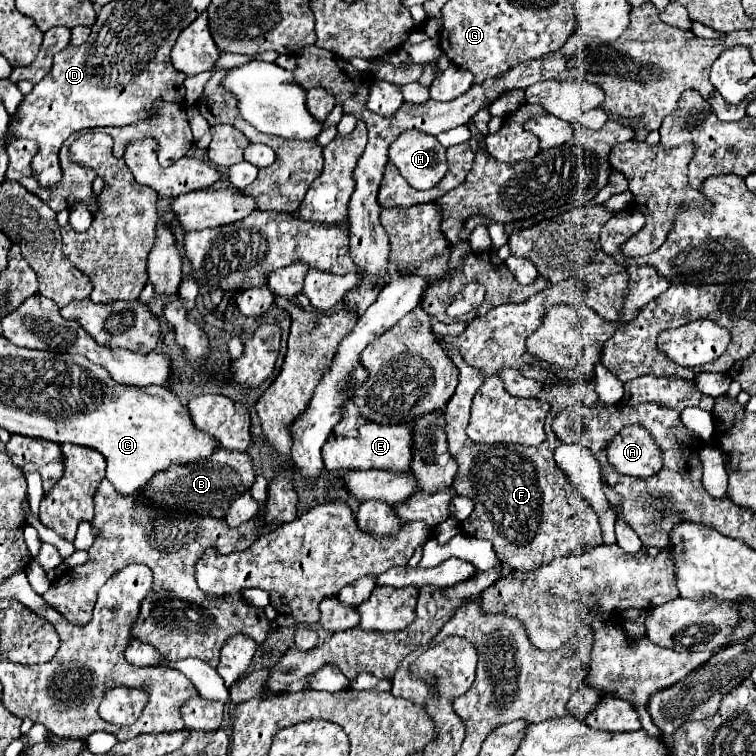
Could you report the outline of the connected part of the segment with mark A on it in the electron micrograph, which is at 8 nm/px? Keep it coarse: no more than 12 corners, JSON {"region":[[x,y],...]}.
{"region":[[643,426],[625,428],[607,448],[629,476],[653,476],[661,450]]}

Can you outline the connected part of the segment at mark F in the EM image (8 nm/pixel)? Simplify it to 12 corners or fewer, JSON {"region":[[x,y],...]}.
{"region":[[459,354],[445,406],[461,522],[513,570],[603,544],[597,514],[553,458],[561,442],[465,434],[483,376]]}

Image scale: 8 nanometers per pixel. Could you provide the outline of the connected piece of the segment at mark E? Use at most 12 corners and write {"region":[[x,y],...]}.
{"region":[[367,422],[357,438],[331,434],[333,470],[411,468],[413,430]]}

